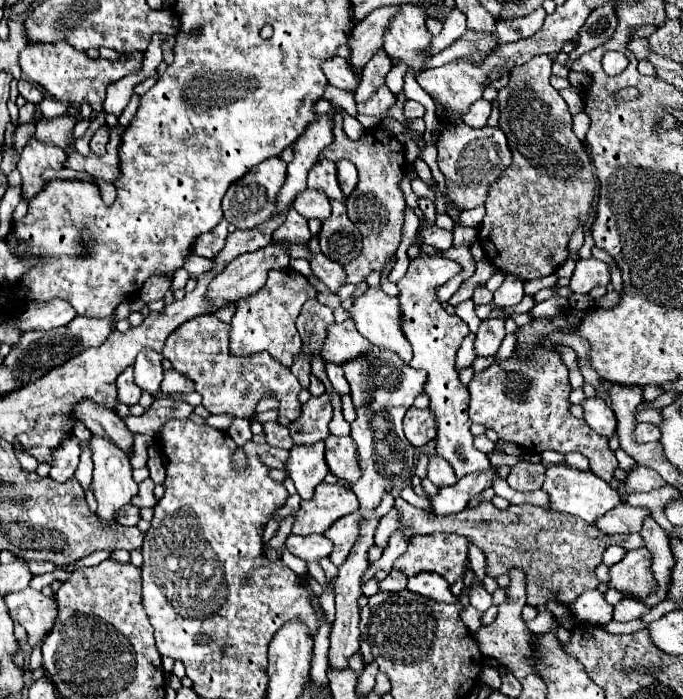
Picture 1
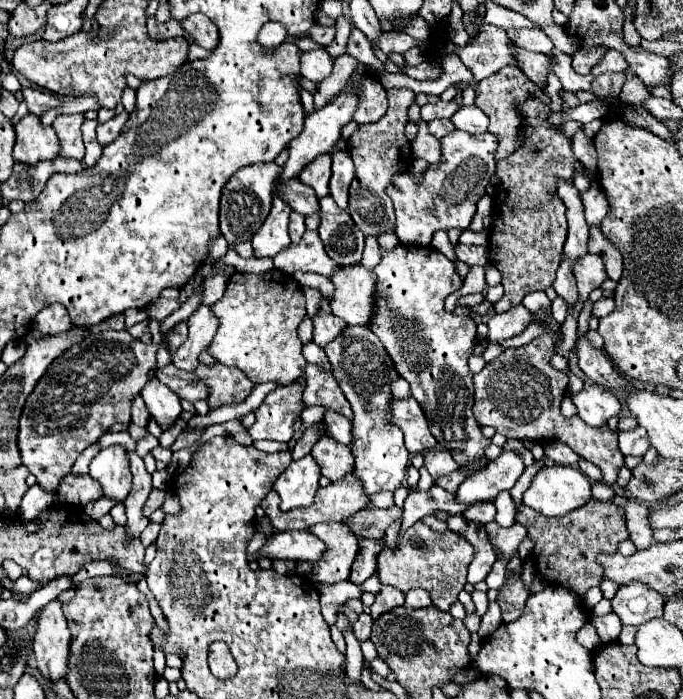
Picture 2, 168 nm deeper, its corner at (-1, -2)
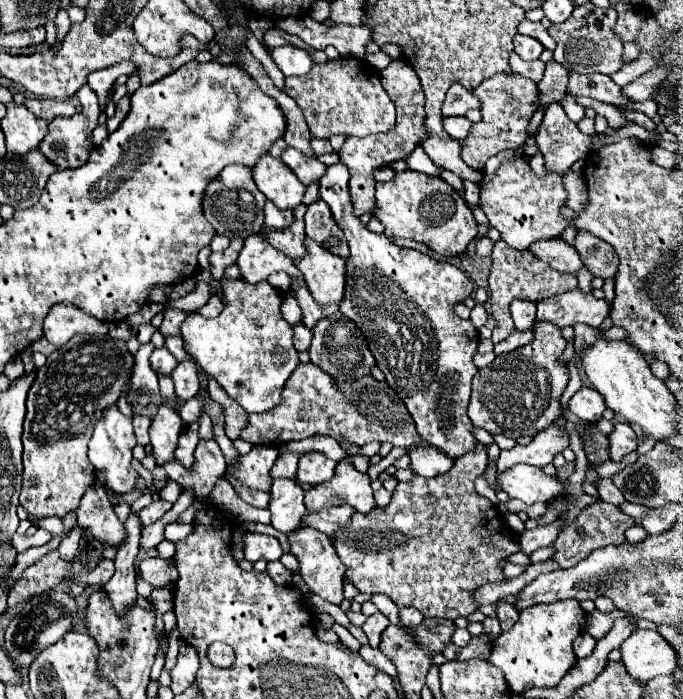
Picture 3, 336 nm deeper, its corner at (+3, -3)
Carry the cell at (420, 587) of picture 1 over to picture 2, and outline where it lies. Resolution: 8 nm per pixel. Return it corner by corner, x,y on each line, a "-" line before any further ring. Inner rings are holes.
415,588
407,592
407,600
405,606
409,608
423,608
423,606
431,606
431,594
423,588

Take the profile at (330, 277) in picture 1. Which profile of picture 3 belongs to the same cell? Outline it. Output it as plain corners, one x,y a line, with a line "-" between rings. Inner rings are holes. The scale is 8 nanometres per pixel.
295,221
285,229
271,229
271,227
261,227
259,235
271,243
277,251
283,251
291,259
301,257
305,253
303,241
305,241
305,229
303,221

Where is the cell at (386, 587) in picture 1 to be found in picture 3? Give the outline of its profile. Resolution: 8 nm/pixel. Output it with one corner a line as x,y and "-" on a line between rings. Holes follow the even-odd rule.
381,613
371,615
371,617
367,619
367,623
363,625
363,631
367,633
367,637
369,637
369,645
371,645
373,649
377,649
377,647
379,647
381,633
385,631
385,627
387,627
387,625
389,625
389,621
387,621
387,617
385,617
385,615
381,615

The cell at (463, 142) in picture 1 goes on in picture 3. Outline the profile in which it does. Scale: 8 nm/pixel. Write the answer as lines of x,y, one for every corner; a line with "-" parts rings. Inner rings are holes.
397,171
387,183
375,185
373,217
385,227
385,237
405,237
427,245
441,257
465,253
467,245
477,237
477,221
469,205
439,177
429,177
417,171

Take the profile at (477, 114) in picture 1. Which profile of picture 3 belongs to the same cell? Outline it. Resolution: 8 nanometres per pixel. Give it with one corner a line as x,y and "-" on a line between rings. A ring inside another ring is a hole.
445,117
443,119
443,129
453,139
465,139
469,133
469,127
471,127
471,121
467,117

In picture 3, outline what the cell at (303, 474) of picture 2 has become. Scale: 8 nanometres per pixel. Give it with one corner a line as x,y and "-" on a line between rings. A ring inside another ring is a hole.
275,479
271,489
269,511
271,511
271,525
277,531
289,535
301,529
303,515
307,511
303,505
303,489
293,479

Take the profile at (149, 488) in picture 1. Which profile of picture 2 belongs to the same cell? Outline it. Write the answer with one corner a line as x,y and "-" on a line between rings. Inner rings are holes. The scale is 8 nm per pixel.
153,488
151,494
149,494
149,498
147,498
147,502
145,502
145,506
143,506
143,514
151,516
157,508
161,508
163,498
165,498
165,492
159,490
159,488

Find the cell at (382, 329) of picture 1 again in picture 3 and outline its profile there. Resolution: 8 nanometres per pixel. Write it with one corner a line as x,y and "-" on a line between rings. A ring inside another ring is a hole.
305,239
305,255
299,259
293,259
293,265
303,273
305,285
309,289
309,293
313,295
313,299
321,305
327,303
341,303
341,295
345,293
345,259
337,257
329,251
325,251
319,243
315,243
313,239

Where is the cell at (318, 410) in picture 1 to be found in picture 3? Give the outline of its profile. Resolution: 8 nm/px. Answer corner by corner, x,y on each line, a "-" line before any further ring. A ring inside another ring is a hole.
281,453
279,459
275,461
275,467
271,469
271,477
273,479
285,479
285,477
293,479
297,471
297,461
299,461
297,453

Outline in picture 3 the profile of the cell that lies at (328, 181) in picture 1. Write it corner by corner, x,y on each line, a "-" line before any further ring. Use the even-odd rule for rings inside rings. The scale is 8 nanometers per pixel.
287,147
281,153
281,159
299,177
299,181
303,185
309,185
309,183
321,179
321,175
325,173
325,165
323,163
319,163
317,159
307,159
305,155
301,155
301,151
297,151
293,147

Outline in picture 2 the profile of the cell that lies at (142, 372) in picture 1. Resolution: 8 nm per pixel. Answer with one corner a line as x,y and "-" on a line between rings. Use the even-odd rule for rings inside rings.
155,376
147,380
147,384
141,388
141,398
147,404
147,410
157,420
157,424
165,430
169,428
181,414
181,402
177,394
173,394
165,384
161,384

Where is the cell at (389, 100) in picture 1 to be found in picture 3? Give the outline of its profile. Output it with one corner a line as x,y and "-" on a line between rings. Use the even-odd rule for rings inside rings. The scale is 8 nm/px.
339,57
333,61
325,61
319,65
313,65
307,75
301,77
285,77
283,91
297,101
301,107
305,121
309,125
309,131
317,139
329,139
333,135
355,135
355,137
367,137
371,133
387,133
395,125
395,105
381,87
379,71
371,67
367,61
357,57

